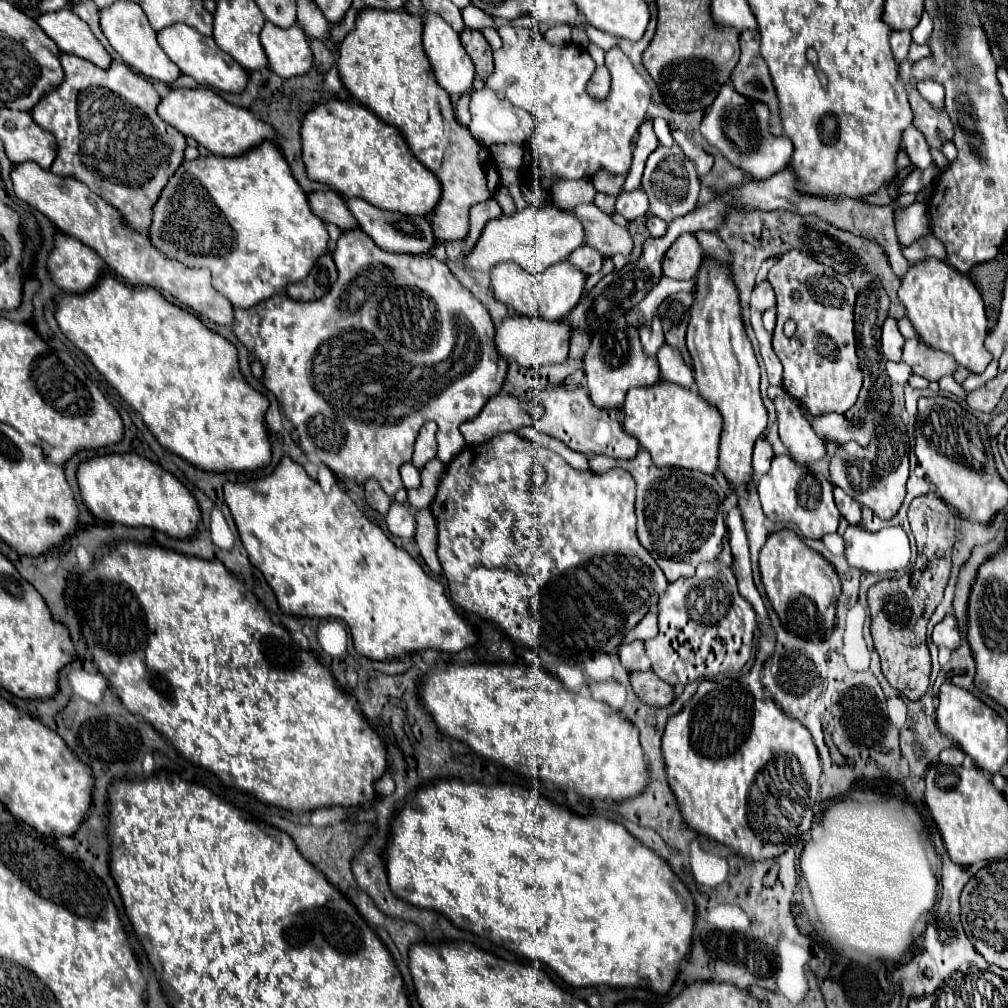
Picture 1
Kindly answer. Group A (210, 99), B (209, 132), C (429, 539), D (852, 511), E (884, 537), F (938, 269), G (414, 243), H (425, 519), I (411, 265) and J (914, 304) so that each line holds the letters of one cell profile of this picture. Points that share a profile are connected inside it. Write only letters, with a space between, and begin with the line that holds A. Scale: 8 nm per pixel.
A B
C H
D
E
F J
G
I

